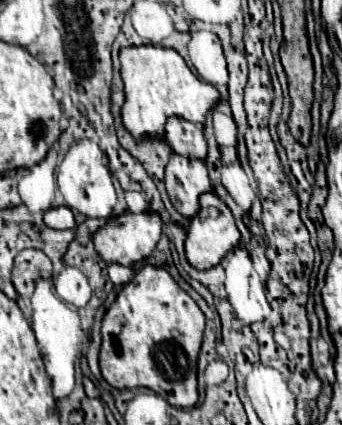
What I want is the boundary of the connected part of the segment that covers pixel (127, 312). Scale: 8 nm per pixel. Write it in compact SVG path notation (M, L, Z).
M144 266L130 284L118 294L116 302L108 308L102 320L102 348L100 370L104 380L118 390L150 388L160 394L168 404L178 408L192 408L198 402L196 394L196 360L202 344L204 314L198 304L174 282L174 278L156 266Z

